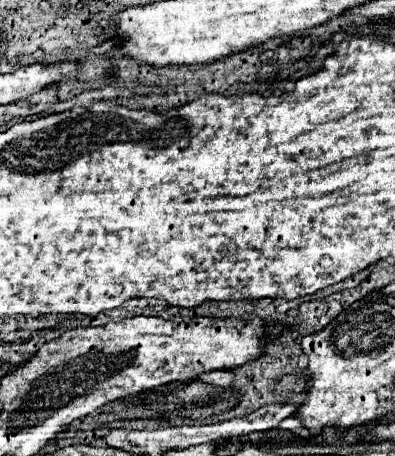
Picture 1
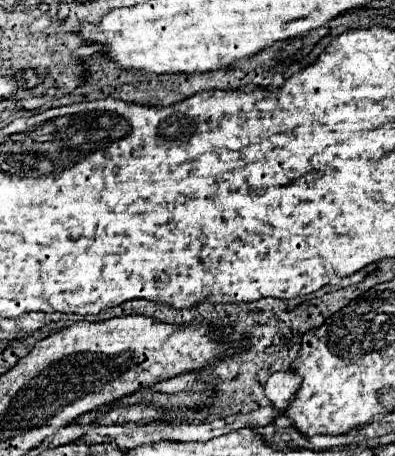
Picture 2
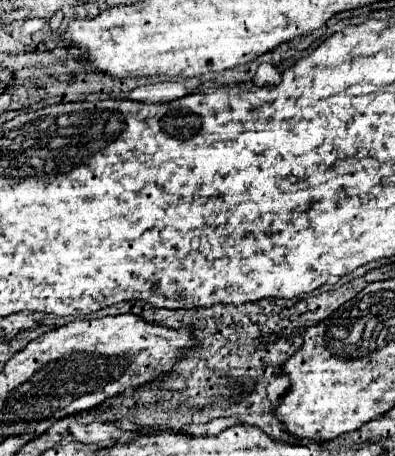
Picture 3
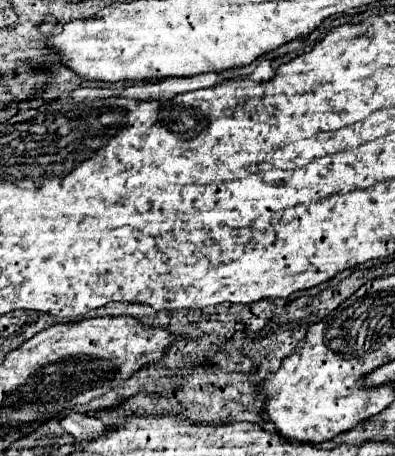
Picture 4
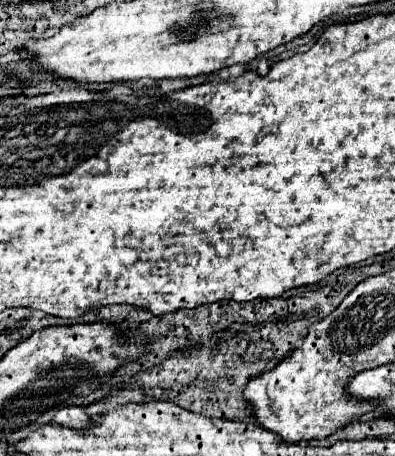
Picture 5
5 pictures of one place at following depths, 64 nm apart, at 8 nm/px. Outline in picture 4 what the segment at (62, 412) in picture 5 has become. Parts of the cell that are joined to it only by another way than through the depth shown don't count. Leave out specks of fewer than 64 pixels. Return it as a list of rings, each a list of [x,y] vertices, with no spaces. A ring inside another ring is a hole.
[[[70,414],[60,424],[62,424],[64,432],[74,436],[76,440],[96,440],[106,430],[110,430],[102,420],[98,420],[94,416],[82,416],[82,414]]]

